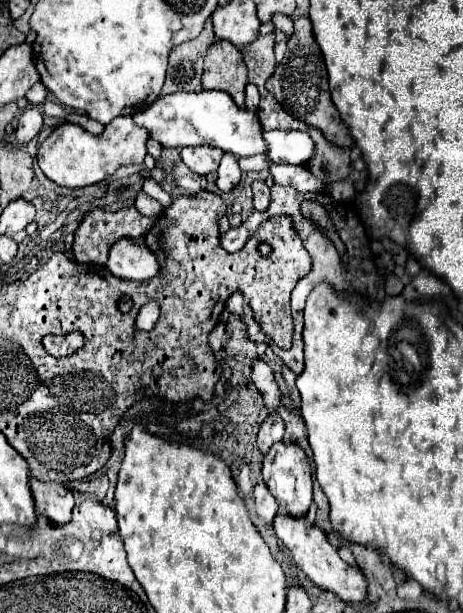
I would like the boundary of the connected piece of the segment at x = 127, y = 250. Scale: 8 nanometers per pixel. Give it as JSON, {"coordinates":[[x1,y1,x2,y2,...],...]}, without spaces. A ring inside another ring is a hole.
{"coordinates":[[128,237,116,241,110,247,106,267,112,271,112,275,132,281,152,279,160,273,156,255,148,247,140,247]]}

